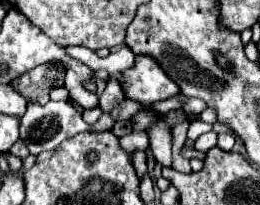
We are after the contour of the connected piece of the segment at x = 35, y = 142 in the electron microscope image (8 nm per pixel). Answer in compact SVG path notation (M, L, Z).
M49 101L47 105L37 105L37 103L29 103L27 105L27 113L21 119L21 139L23 143L27 143L29 151L33 155L39 155L43 151L51 151L55 149L59 143L63 143L65 139L83 133L83 131L105 131L111 129L115 125L115 119L107 113L103 113L99 117L99 121L95 125L87 125L81 117L81 113L77 113L77 109L71 103L57 103L57 101Z

